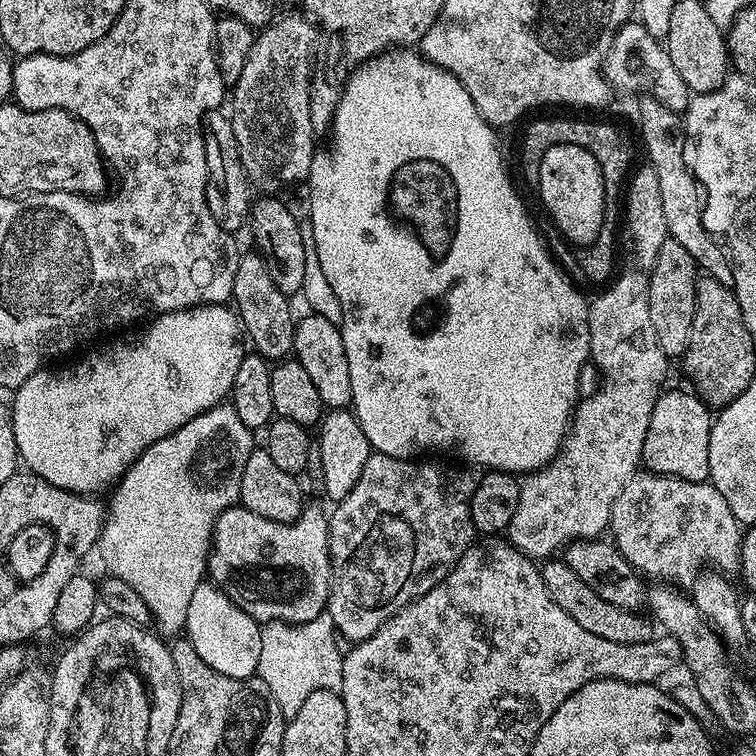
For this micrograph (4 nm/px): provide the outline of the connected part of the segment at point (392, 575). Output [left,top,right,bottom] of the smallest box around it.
[327,451,477,642]

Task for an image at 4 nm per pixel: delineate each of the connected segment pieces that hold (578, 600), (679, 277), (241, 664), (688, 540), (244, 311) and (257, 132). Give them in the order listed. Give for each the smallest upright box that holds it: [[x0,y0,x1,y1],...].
[[540,559,654,644],[647,238,698,358],[184,582,262,678],[610,470,742,586],[232,250,296,362],[230,15,318,190]]

